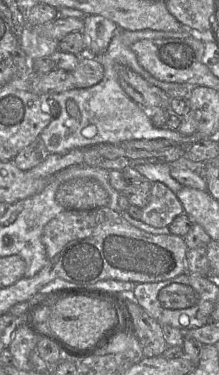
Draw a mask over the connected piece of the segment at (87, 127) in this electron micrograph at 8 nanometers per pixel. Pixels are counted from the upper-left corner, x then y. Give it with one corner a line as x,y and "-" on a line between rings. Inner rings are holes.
118,28
107,50
97,57
104,68
102,80
88,88
75,88
61,93
46,94
56,100
60,106
60,113
52,118
48,126
41,132
48,153
61,153
76,148
86,148
98,144
119,144
130,140
179,139
179,132
168,128
156,128
152,125
149,112
134,102
122,89
118,82
116,65
124,65
142,76
149,84
162,89
170,98
188,99
195,85
189,83
170,83
160,81
148,73
138,62
132,45
144,39
183,38
195,34
191,31
157,31
143,29
129,31
-
74,101
80,112
80,120
71,117
67,112
67,102

